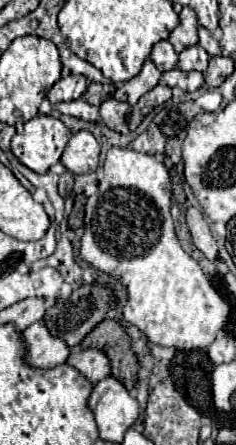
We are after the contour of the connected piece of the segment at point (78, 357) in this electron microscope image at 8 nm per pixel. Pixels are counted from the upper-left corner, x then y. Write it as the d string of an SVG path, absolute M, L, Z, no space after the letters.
M94 347L72 351L68 365L76 367L80 373L84 373L84 377L88 377L92 383L98 383L110 375L108 355L102 349L94 349Z

